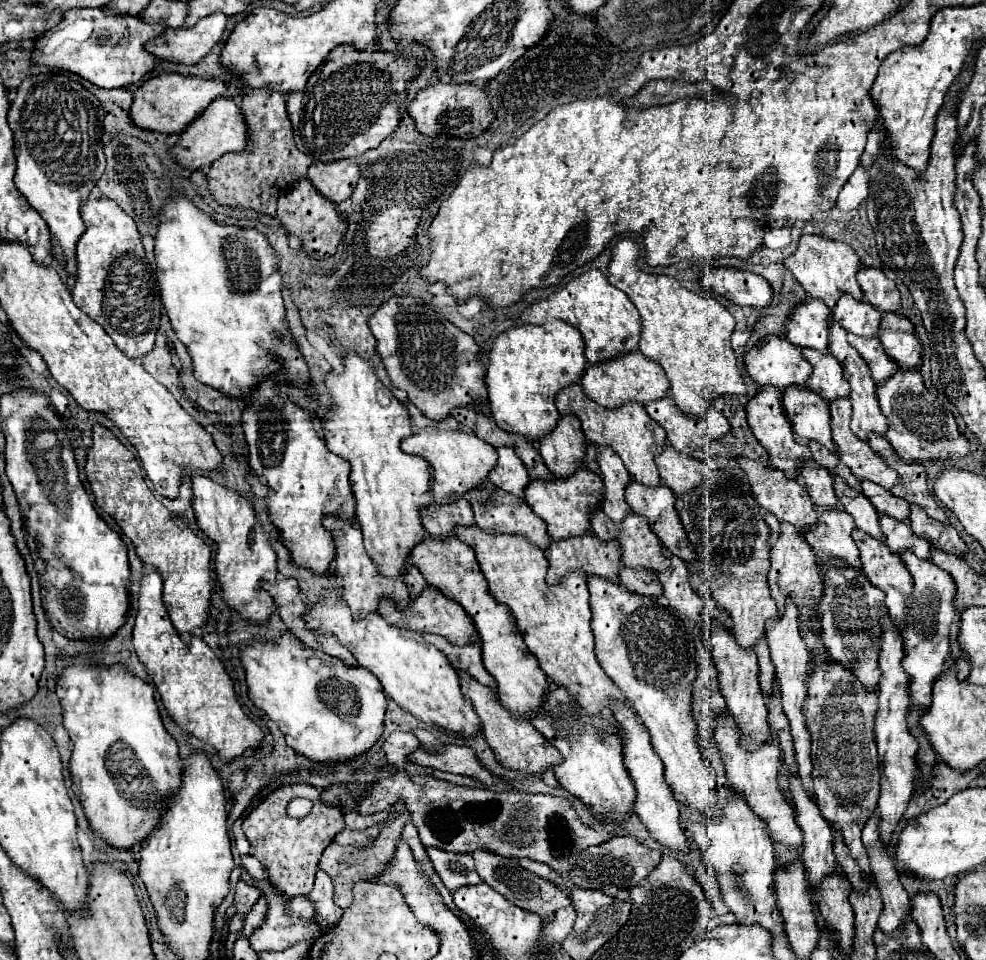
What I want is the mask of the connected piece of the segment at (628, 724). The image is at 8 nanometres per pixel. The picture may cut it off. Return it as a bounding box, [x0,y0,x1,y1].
[611,700,689,854]

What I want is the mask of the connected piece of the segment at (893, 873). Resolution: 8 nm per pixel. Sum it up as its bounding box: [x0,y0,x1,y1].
[863,814,911,934]

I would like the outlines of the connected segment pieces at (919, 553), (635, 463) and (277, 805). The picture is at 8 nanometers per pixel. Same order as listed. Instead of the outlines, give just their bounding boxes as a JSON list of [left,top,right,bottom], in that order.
[[879,516,931,560],[555,384,665,486],[243,784,345,896]]

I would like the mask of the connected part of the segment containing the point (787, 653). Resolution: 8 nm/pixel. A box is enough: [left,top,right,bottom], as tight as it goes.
[767,604,813,798]

